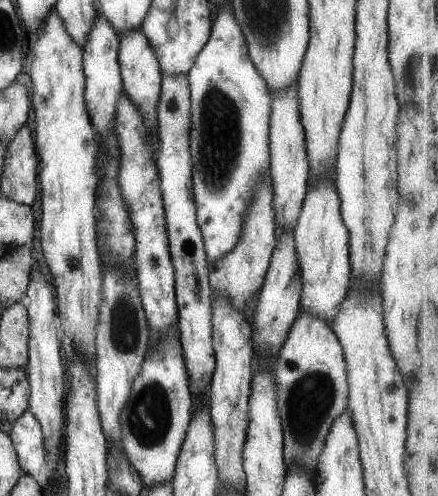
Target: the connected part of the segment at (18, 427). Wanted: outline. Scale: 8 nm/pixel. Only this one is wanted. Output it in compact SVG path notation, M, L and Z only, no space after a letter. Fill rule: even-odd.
M28 409L14 421L8 436L19 467L24 473L37 475L46 460L46 451L39 422Z

